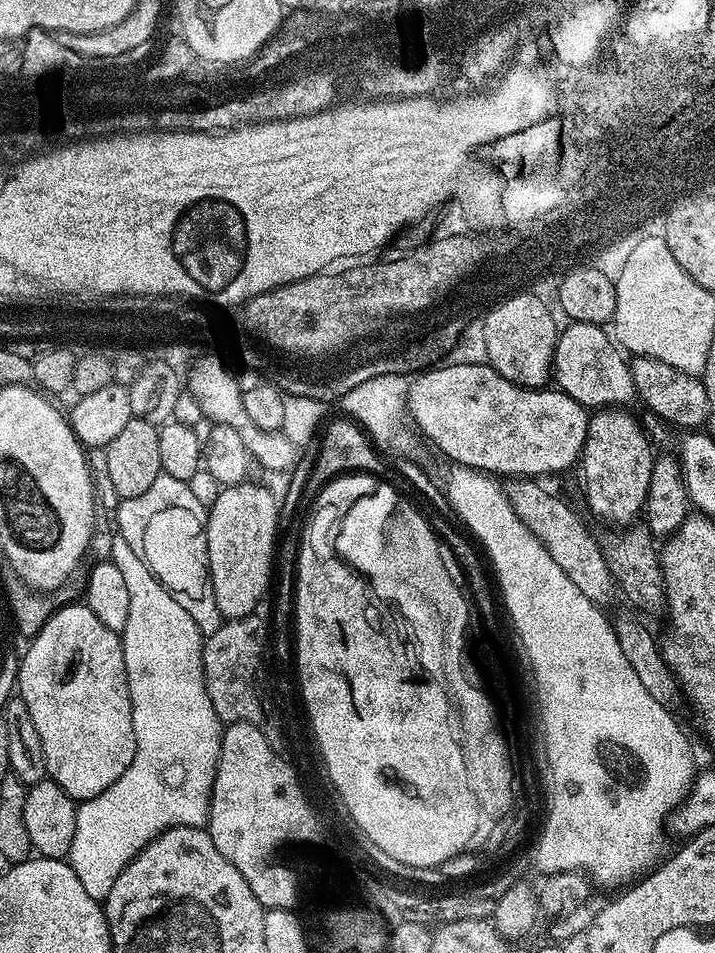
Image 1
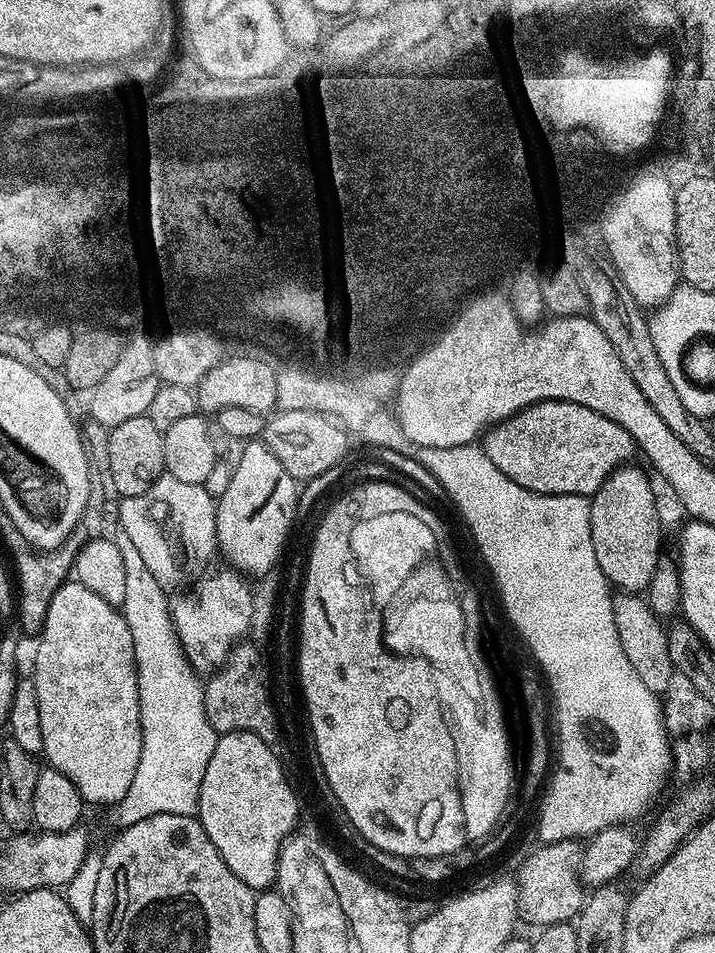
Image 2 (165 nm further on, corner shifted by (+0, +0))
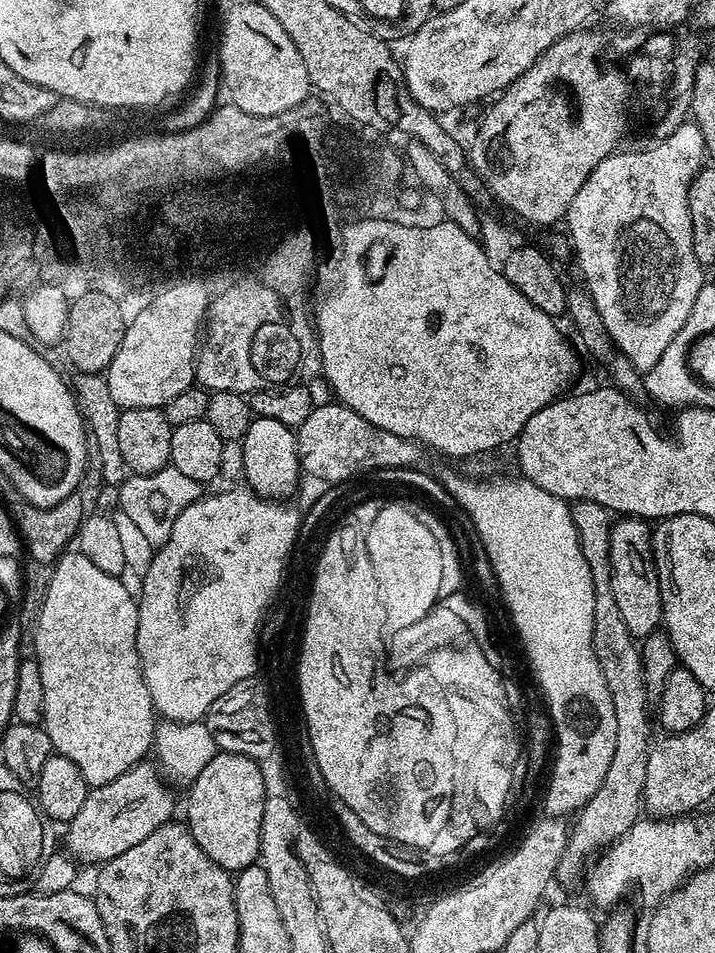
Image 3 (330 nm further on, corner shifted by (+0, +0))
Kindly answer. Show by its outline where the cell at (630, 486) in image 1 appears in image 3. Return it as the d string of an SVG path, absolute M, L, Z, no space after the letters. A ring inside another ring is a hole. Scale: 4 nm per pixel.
M620 518L613 523L610 534L610 570L612 571L612 589L614 602L618 602L618 611L626 622L626 630L637 638L649 636L661 627L664 611L662 610L662 594L658 586L656 563L652 557L652 528L639 518Z

